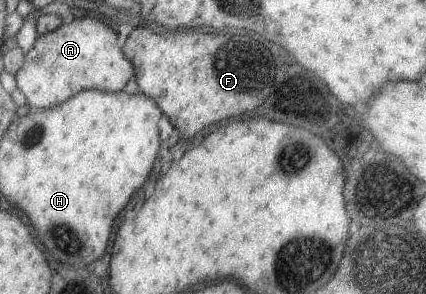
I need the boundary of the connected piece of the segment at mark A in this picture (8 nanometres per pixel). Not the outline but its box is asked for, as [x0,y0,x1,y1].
[16,17,136,109]

